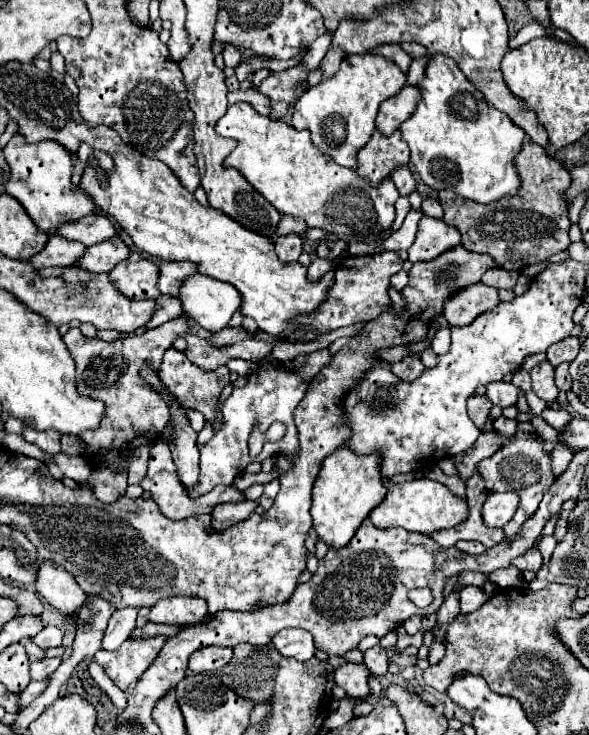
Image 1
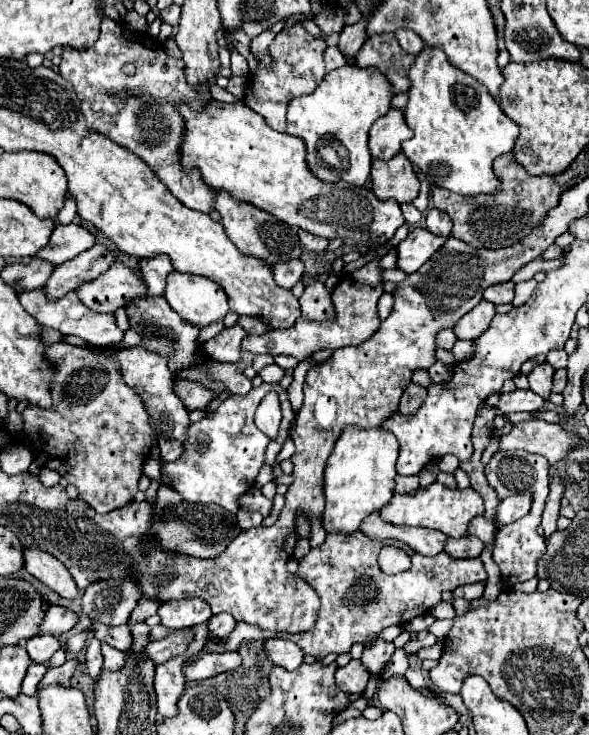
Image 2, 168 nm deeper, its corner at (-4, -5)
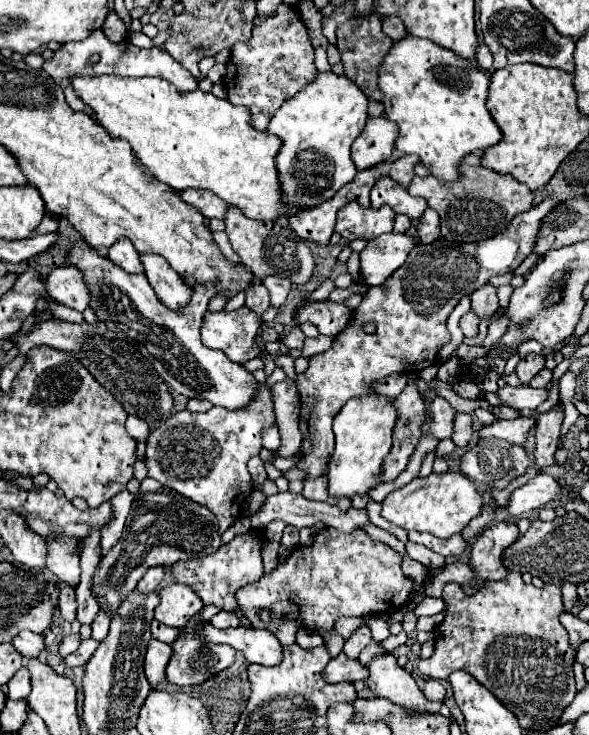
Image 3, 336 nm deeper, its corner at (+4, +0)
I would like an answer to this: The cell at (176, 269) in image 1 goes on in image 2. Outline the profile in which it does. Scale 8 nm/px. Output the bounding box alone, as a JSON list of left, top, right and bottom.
[140,255,174,297]

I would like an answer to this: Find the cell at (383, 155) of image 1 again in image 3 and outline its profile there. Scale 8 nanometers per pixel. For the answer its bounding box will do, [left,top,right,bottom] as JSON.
[370,178,426,220]

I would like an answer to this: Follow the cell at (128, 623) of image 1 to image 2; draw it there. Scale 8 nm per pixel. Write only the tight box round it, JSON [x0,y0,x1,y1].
[128,597,160,625]

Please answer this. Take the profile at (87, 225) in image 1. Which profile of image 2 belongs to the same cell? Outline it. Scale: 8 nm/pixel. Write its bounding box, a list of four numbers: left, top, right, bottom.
[36,223,96,265]

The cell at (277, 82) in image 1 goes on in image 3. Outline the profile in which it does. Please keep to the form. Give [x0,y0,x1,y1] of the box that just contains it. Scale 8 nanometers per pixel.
[224,2,316,130]

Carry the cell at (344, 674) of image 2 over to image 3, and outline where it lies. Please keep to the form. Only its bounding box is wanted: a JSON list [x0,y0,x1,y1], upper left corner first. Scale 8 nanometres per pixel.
[322,652,368,682]

